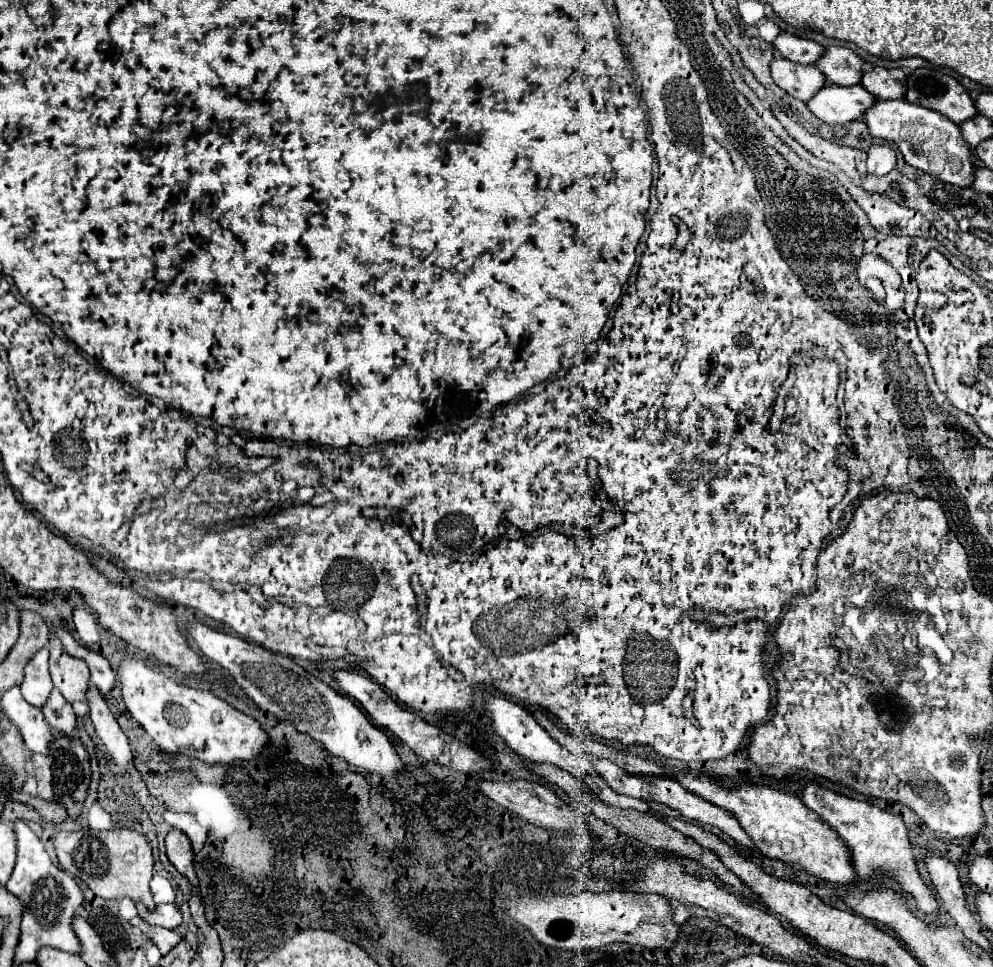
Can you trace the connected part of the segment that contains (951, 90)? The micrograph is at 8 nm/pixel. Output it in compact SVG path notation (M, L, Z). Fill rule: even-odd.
M937 68L913 70L907 76L905 100L935 110L955 124L977 114L967 90L951 74Z

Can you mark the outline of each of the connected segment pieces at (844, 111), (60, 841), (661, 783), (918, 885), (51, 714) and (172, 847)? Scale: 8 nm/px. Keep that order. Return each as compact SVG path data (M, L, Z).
M859 84L841 88L841 86L823 86L809 102L807 108L827 124L847 124L863 116L863 112L875 102L875 98Z
M81 828L75 832L59 830L53 834L55 852L59 866L73 878L83 880L95 896L119 900L123 896L133 902L143 902L149 910L155 908L155 902L149 892L149 880L153 876L153 854L149 840L135 830L107 830L97 832L93 828Z
M603 760L605 764L603 766L597 766L599 768L599 774L605 782L609 782L609 788L617 794L623 794L623 796L631 796L631 798L641 798L645 802L659 802L659 804L665 804L669 808L675 808L679 810L685 820L695 820L695 822L701 822L701 824L709 824L709 826L715 826L719 828L721 832L725 832L727 836L731 836L737 844L743 844L743 846L749 846L751 850L757 850L753 846L753 842L749 840L749 836L741 830L739 822L723 808L719 806L711 806L709 802L705 802L703 798L699 798L697 794L693 792L687 792L677 780L671 780L671 778L665 778L665 776L647 776L647 774L627 774L625 770L621 770L617 764L609 762L609 760Z
M815 780L803 782L801 788L797 790L797 796L805 806L809 806L809 810L813 810L827 826L831 826L839 834L839 838L845 842L845 846L849 850L853 870L861 878L871 878L877 868L889 870L891 876L901 884L901 888L917 900L917 908L921 912L935 914L939 910L939 902L933 898L931 890L923 884L923 880L917 872L915 856L913 856L909 838L907 838L907 828L899 816L885 812L869 802L859 802L859 800L847 798L843 794L837 794L829 788L823 788Z
M57 690L51 692L49 700L41 706L41 712L53 730L71 736L75 728L75 712L71 704L67 704L65 698Z
M171 830L165 836L165 848L167 848L167 858L169 862L183 874L191 884L199 884L197 876L193 872L193 852L191 852L191 842L185 834L179 830Z

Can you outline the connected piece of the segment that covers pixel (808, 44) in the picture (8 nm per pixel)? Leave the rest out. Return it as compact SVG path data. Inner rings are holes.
M781 32L775 42L773 42L773 50L781 56L781 58L787 58L791 62L797 62L797 64L813 64L821 52L825 50L823 46L811 42L811 40L805 40L805 38L797 38L789 32Z

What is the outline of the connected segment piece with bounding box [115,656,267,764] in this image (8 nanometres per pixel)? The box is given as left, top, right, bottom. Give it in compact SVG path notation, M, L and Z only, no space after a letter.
M123 658L117 672L123 704L131 718L165 750L199 758L207 764L229 764L233 760L251 760L267 744L267 734L257 720L235 710L209 690L197 690L155 672L143 660Z

